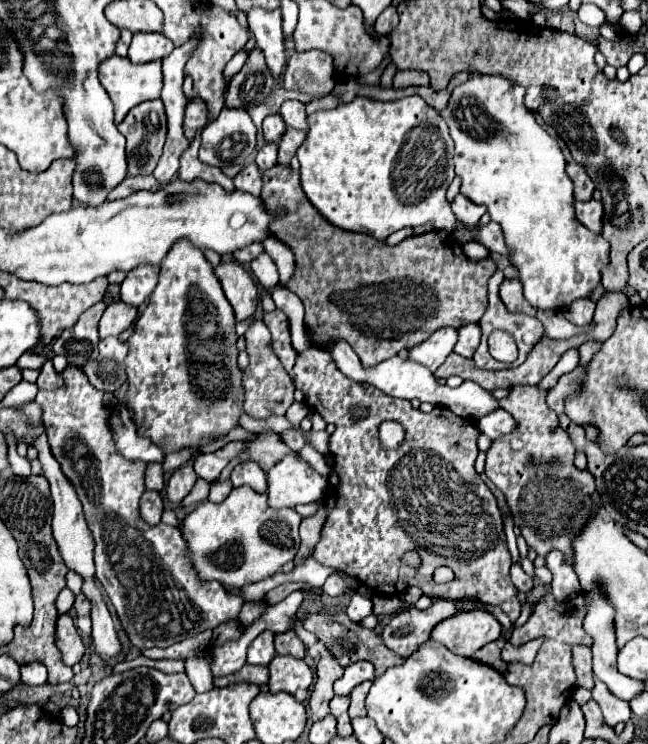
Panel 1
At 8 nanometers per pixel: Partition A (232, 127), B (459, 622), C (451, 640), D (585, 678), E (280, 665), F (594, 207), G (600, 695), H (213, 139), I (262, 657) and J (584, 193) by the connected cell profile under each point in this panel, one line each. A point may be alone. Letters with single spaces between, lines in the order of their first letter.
A H
B C
D
E
F
G
I
J

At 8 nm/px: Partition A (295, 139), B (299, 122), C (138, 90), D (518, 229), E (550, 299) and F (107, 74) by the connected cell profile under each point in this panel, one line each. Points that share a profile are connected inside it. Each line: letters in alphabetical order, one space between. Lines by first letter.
A
B
C F
D E

